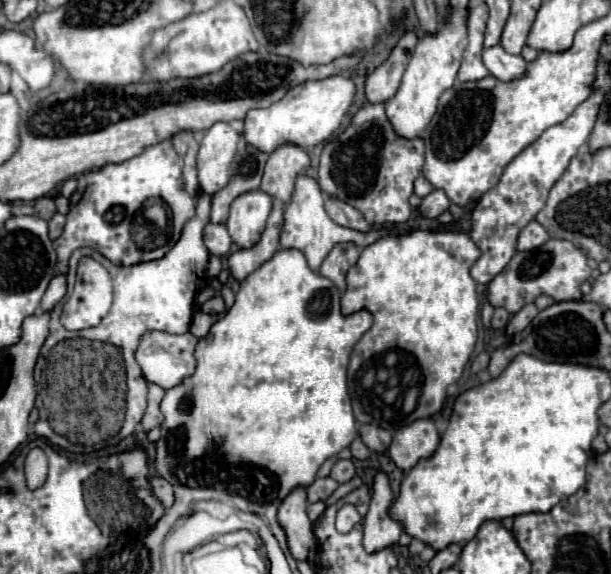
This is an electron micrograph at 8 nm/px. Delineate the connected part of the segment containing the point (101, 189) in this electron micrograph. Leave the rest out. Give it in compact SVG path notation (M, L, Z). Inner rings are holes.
M164 140L160 144L148 146L140 156L134 156L122 164L108 164L100 170L78 176L78 188L70 196L70 212L66 214L66 226L60 238L54 242L60 272L66 274L70 254L82 246L98 250L112 264L120 266L132 266L138 262L150 262L166 256L166 252L176 244L184 224L194 216L196 210L196 200L184 190L182 166L184 166L182 156L178 156L170 140ZM148 198L162 198L170 206L172 228L170 232L164 232L166 240L160 242L158 248L138 250L130 232L132 216Z

